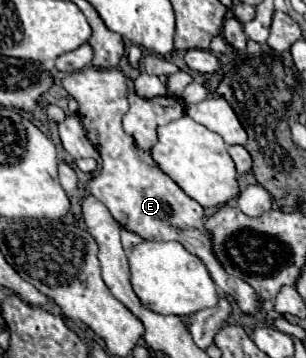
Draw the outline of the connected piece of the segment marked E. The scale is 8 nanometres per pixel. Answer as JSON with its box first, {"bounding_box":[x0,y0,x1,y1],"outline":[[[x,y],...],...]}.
{"bounding_box":[61,67,263,315],"outline":[[[85,67],[81,71],[67,73],[61,83],[65,91],[79,101],[79,119],[85,127],[89,141],[99,151],[103,161],[99,175],[89,181],[87,193],[95,195],[101,203],[105,203],[105,207],[111,211],[113,219],[121,227],[137,233],[145,241],[179,241],[189,253],[197,255],[207,265],[219,291],[231,297],[243,313],[257,315],[261,311],[263,299],[255,293],[251,285],[227,275],[215,259],[211,251],[211,237],[203,227],[203,207],[187,197],[171,177],[159,171],[151,155],[147,151],[139,151],[139,147],[135,147],[135,141],[123,131],[121,119],[129,107],[127,81],[123,73],[119,73],[117,69]]]}

